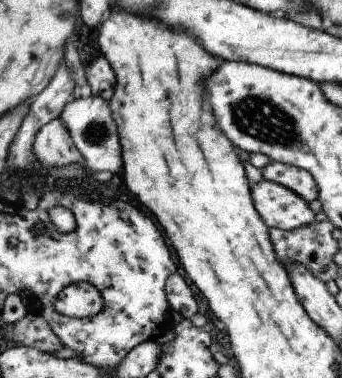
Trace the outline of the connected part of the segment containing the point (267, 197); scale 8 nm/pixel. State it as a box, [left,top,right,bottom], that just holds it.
[252,177,316,231]

